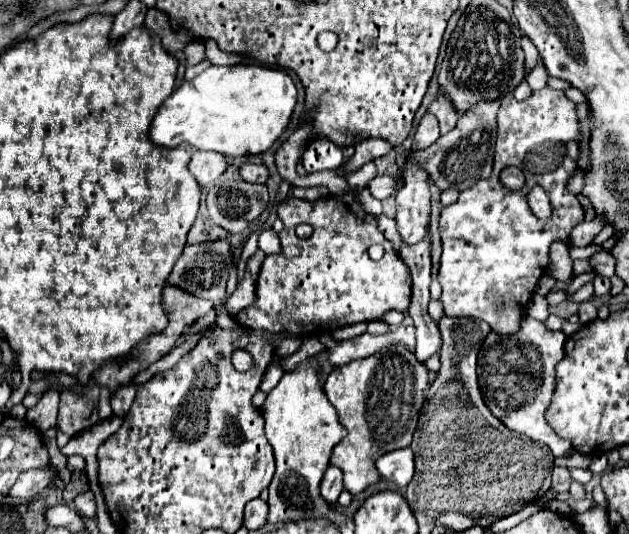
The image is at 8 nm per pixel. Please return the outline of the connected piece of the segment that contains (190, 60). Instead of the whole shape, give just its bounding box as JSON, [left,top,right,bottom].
[184,42,206,66]

